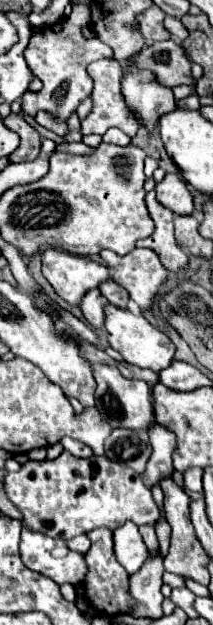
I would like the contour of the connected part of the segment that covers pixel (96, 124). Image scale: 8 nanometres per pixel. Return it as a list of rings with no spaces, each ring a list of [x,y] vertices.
[[[100,59],[100,61],[90,63],[86,67],[86,71],[88,71],[88,75],[94,81],[94,89],[92,89],[92,101],[94,101],[94,105],[92,105],[92,111],[88,113],[88,117],[82,119],[80,133],[82,135],[92,135],[92,133],[104,135],[110,127],[118,127],[128,137],[134,137],[138,133],[138,129],[140,129],[140,123],[138,123],[136,115],[132,113],[132,109],[126,105],[124,95],[120,91],[120,79],[122,79],[122,67],[120,67],[120,63],[114,61],[114,59]]]

